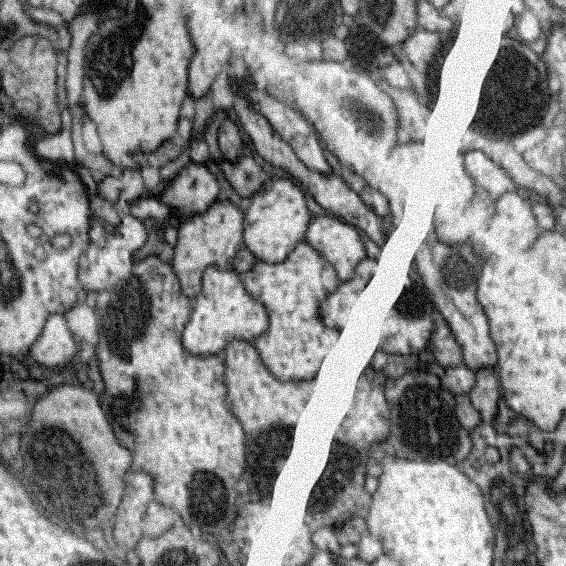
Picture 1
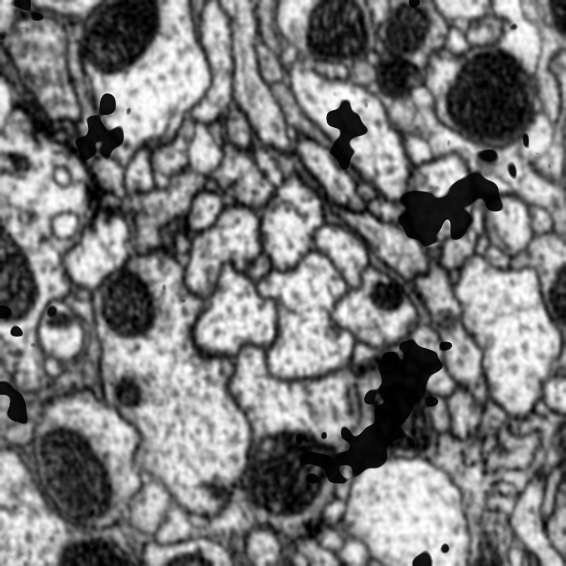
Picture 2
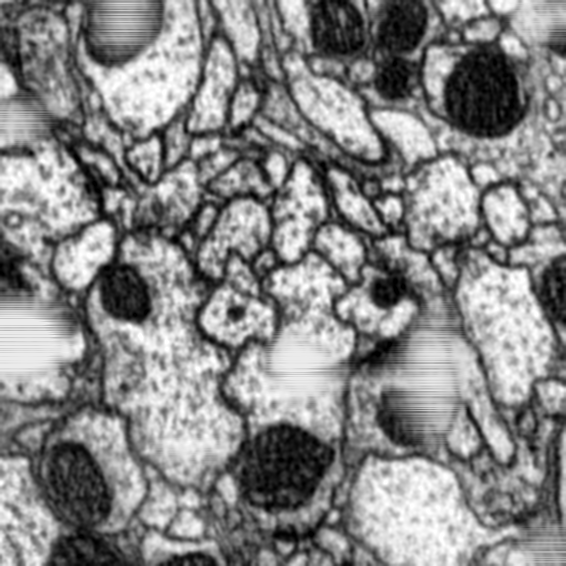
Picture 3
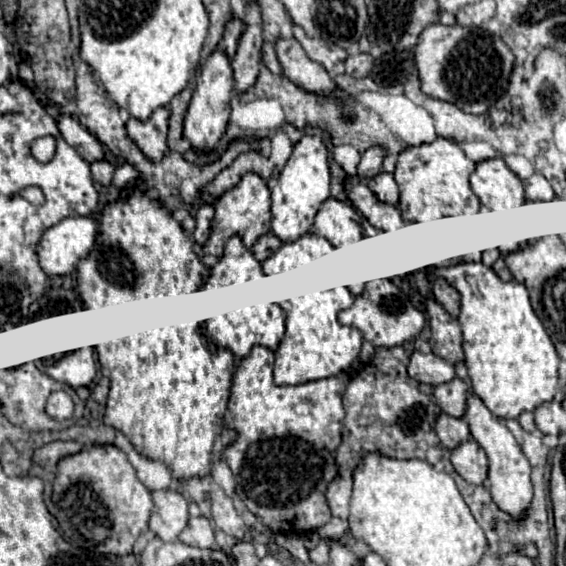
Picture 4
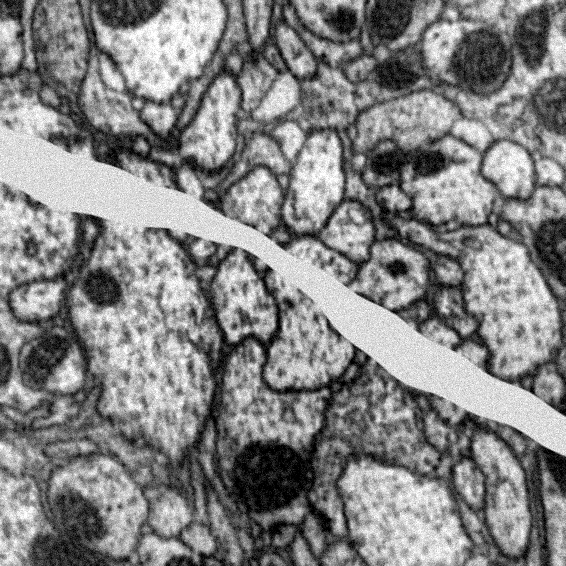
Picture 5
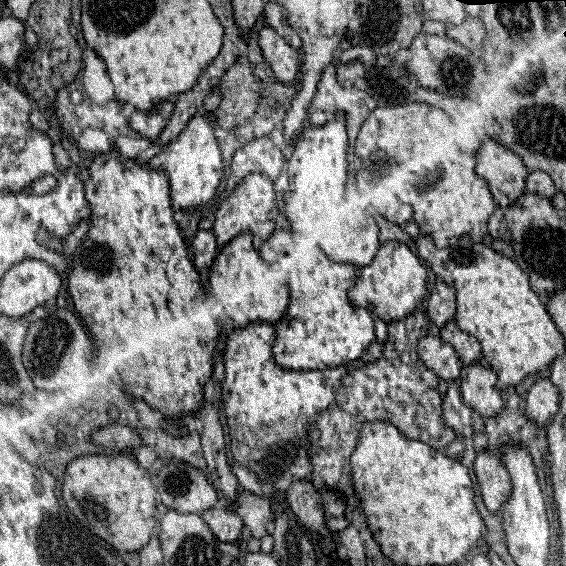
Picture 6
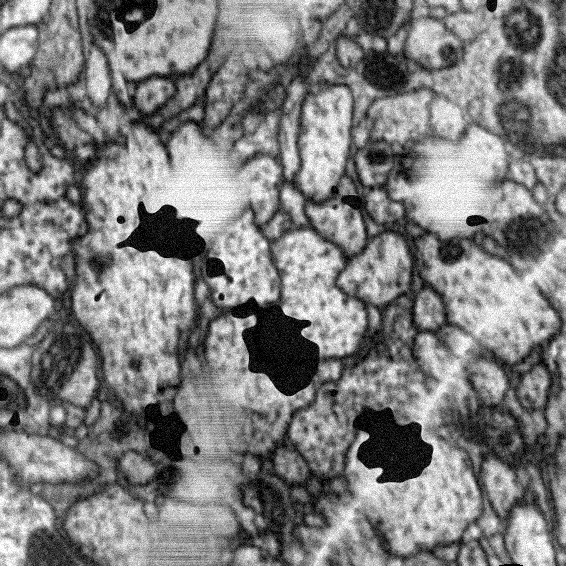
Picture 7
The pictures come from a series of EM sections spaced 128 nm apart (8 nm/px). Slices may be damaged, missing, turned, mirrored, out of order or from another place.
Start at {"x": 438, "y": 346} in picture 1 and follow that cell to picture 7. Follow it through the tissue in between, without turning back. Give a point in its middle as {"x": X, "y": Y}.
{"x": 431, "y": 354}

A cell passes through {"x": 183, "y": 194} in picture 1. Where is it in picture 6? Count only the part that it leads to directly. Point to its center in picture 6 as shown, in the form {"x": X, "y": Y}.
{"x": 205, "y": 248}

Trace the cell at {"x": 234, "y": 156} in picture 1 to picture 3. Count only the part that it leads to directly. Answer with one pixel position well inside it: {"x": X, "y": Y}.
{"x": 245, "y": 104}

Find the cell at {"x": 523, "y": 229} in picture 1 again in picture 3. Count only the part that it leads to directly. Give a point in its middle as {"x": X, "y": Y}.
{"x": 506, "y": 213}

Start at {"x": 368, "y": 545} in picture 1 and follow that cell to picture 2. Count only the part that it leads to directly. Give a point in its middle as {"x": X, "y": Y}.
{"x": 355, "y": 555}

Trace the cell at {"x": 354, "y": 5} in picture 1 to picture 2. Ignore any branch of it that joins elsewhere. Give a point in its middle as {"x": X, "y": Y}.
{"x": 379, "y": 6}

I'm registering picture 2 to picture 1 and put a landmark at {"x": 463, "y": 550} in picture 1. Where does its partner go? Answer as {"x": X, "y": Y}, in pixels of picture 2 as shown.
{"x": 432, "y": 547}

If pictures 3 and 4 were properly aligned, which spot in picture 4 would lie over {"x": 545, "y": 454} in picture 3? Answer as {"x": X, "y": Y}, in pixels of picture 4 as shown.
{"x": 547, "y": 466}

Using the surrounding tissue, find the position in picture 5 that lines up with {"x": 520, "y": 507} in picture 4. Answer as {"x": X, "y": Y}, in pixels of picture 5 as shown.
{"x": 512, "y": 514}

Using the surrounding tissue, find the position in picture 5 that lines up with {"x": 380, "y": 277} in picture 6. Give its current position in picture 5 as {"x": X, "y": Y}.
{"x": 382, "y": 266}

